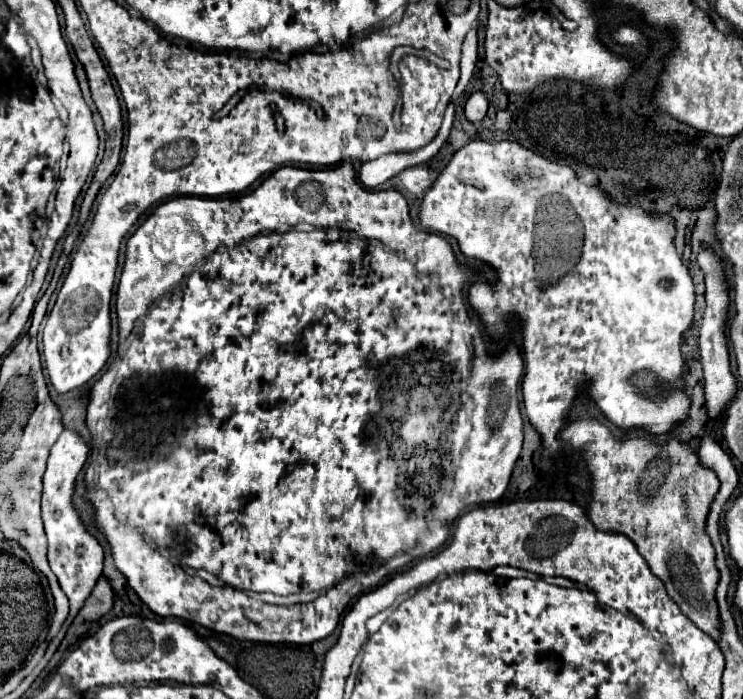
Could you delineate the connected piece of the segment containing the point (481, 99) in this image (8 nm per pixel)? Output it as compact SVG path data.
M473 93L469 95L467 99L467 105L465 105L465 117L471 121L471 123L481 123L483 117L487 115L487 97L483 93Z

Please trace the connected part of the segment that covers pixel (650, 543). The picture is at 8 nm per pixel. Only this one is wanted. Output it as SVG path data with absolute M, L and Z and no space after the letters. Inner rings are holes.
M587 409L563 427L561 439L581 451L591 475L587 519L599 531L629 537L647 559L653 575L665 583L683 615L719 643L723 635L715 599L719 569L715 565L715 547L705 531L709 507L719 491L717 473L701 465L697 449L679 437L667 443L655 443L645 435L619 441Z

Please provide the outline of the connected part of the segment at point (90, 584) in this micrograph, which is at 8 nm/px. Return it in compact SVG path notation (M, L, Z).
M65 429L57 443L51 447L51 455L47 459L47 471L43 477L43 499L41 499L41 519L45 525L47 541L49 541L49 551L47 551L47 561L57 575L57 581L63 589L63 593L69 599L69 609L81 609L85 599L89 597L91 589L95 587L97 579L101 577L103 569L103 547L99 541L87 533L87 529L81 525L81 519L77 511L71 505L71 493L75 485L77 473L83 469L87 461L87 445L83 439Z

